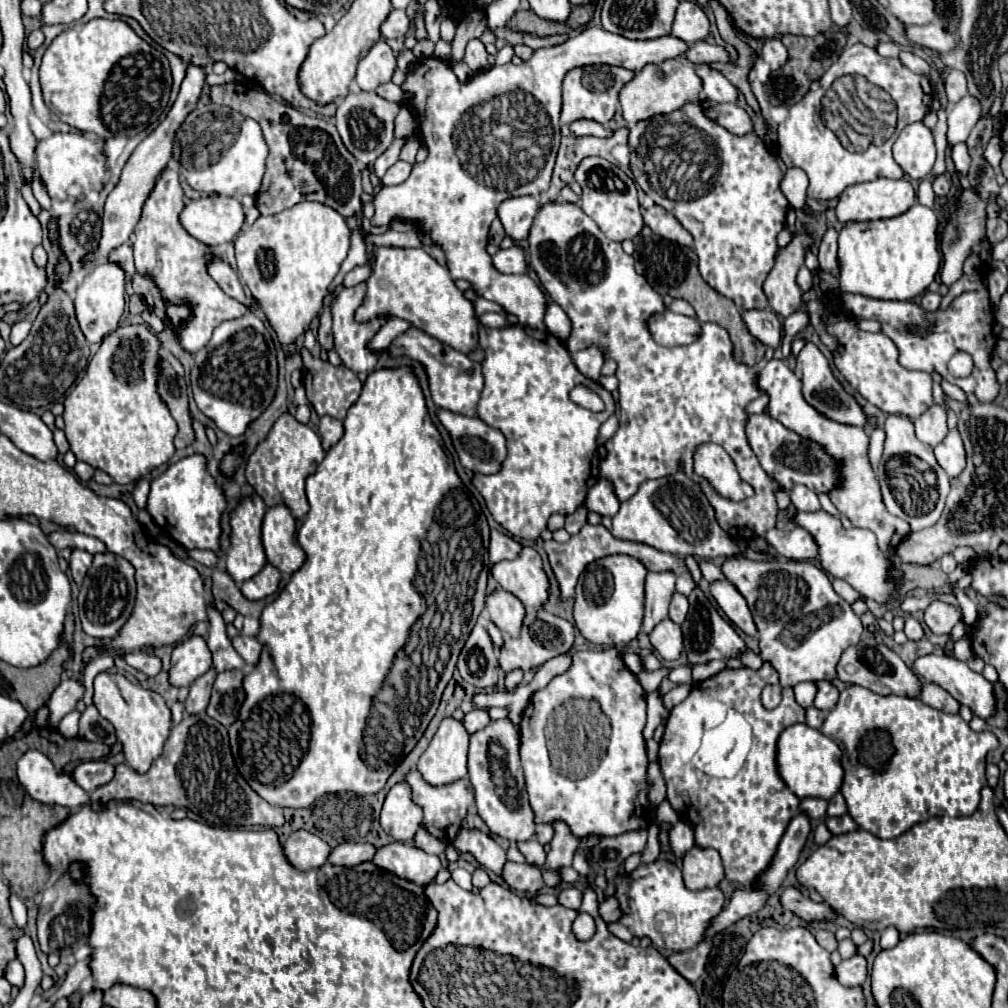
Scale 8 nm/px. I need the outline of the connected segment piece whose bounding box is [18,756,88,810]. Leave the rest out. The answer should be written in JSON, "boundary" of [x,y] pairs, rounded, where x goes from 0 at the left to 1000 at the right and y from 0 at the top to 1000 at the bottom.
{"boundary":[[[46,750],[40,752],[42,754],[38,754],[38,758],[18,762],[18,774],[34,794],[44,798],[60,798],[71,804],[87,794],[87,788],[77,782],[67,768],[58,766]]]}

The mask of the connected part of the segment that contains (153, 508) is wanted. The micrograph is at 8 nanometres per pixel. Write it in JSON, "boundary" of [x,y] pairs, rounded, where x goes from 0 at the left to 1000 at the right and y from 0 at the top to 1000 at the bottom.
{"boundary":[[[196,450],[187,452],[171,460],[163,470],[151,476],[147,490],[147,508],[153,518],[183,544],[216,546],[218,534],[218,510],[224,498],[216,478],[206,470],[204,456]]]}

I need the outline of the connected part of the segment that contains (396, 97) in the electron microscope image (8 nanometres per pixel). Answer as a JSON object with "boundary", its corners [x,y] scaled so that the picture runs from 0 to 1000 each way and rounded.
{"boundary":[[[383,81],[383,83],[375,85],[373,87],[373,93],[379,95],[379,97],[383,97],[383,99],[389,99],[389,101],[399,101],[403,97],[403,93],[391,81]]]}

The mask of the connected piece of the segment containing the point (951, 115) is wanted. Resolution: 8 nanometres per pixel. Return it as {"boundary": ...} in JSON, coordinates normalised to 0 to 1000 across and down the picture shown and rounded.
{"boundary":[[[958,93],[946,107],[940,109],[940,143],[956,141],[974,113],[974,101]]]}

